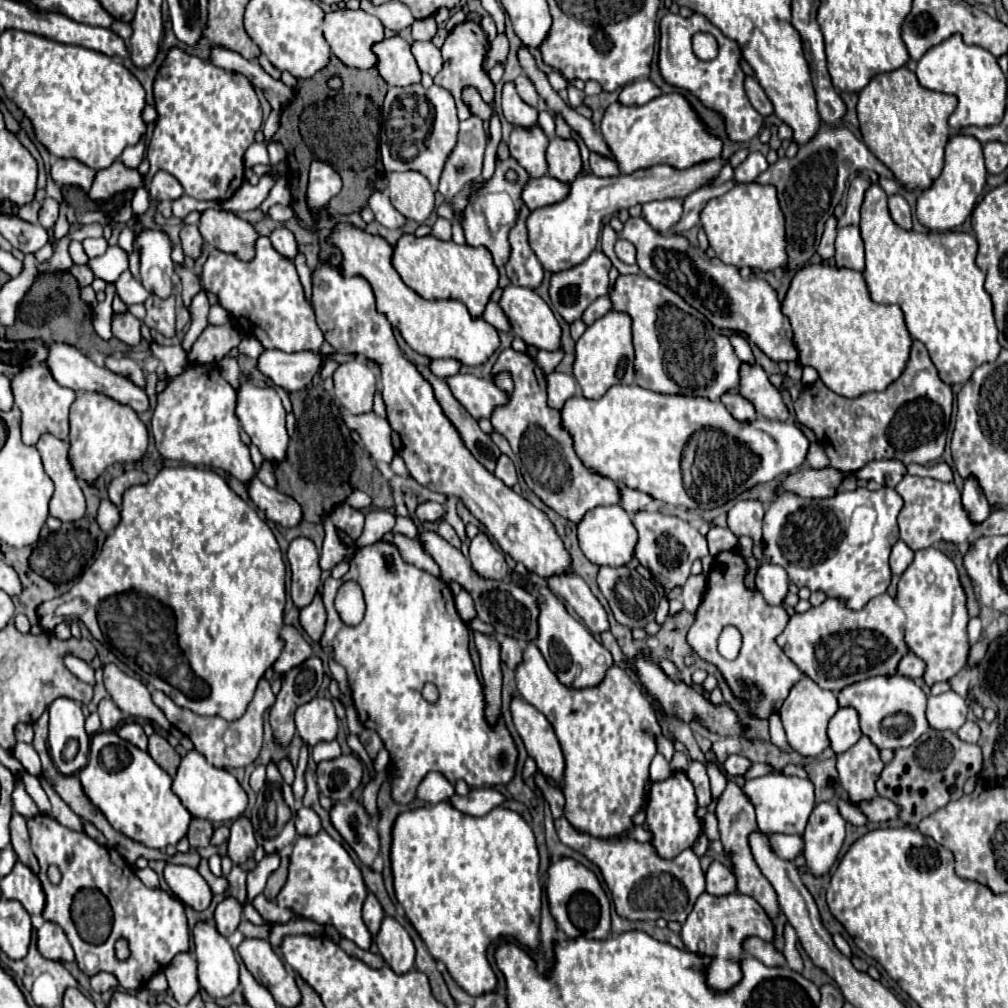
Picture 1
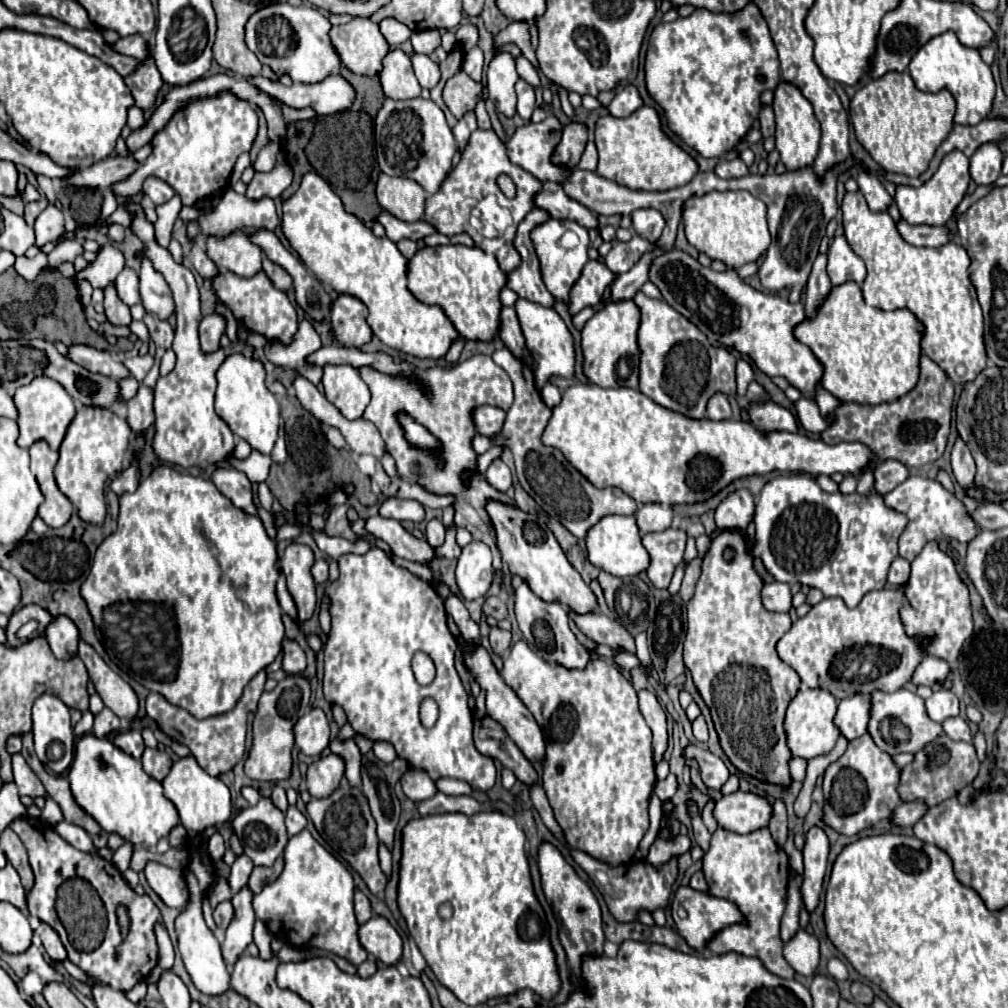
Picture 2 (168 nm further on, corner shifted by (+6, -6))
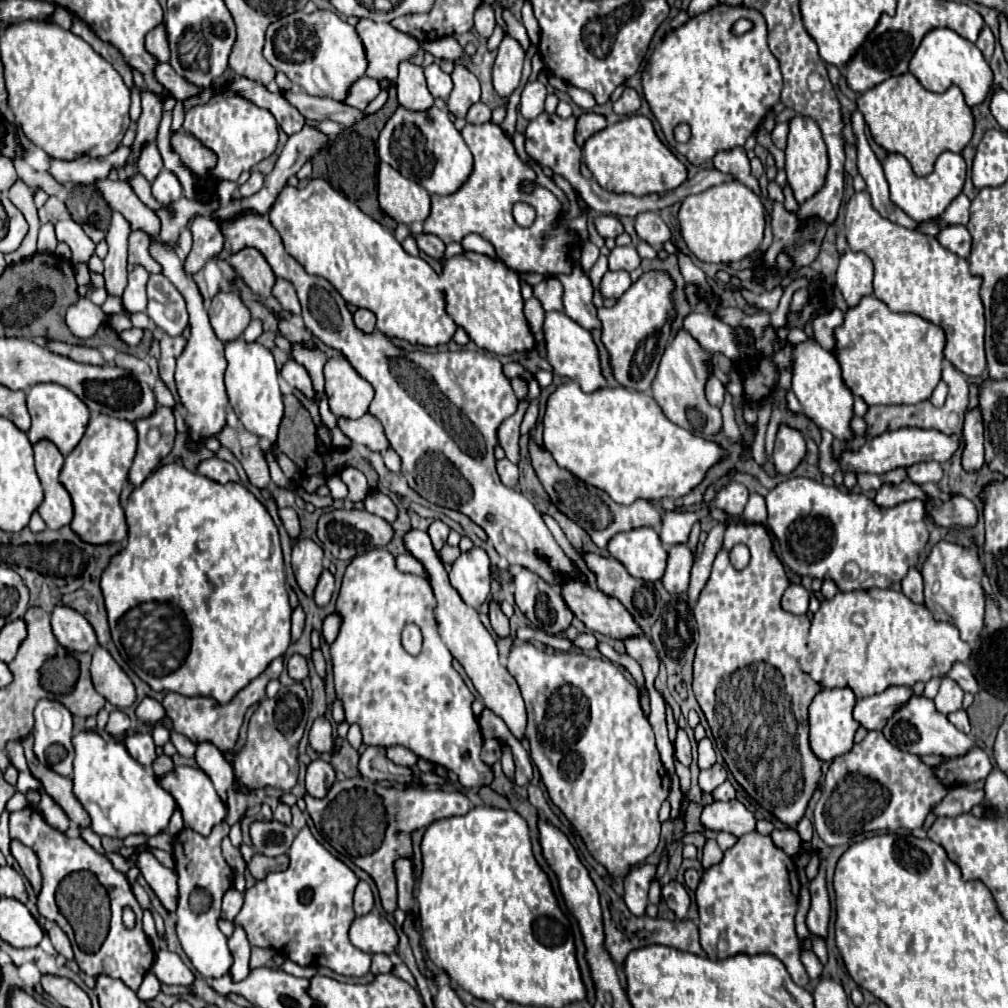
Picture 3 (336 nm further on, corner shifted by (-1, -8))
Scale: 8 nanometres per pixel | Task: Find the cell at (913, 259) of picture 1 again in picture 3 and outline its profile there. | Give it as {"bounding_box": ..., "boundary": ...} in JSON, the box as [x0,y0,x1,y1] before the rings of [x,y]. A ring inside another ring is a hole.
{"bounding_box":[846,190,986,378],"boundary":[[[866,190],[856,192],[846,204],[846,238],[850,250],[862,250],[874,262],[874,296],[882,300],[892,312],[912,312],[924,320],[940,326],[946,332],[944,358],[962,374],[970,378],[980,378],[986,372],[984,354],[984,306],[980,300],[978,276],[970,274],[970,264],[966,258],[942,248],[932,236],[924,236],[916,230],[908,230],[882,218],[870,204],[870,194]]]}

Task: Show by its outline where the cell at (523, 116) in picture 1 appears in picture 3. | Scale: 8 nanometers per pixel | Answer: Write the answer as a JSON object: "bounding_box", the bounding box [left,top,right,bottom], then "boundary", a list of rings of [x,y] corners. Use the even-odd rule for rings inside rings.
{"bounding_box":[492,36,524,98],"boundary":[[[506,36],[498,48],[498,56],[496,56],[494,68],[492,68],[494,90],[502,98],[510,98],[514,94],[514,90],[520,86],[522,64],[524,64],[522,46],[514,38]]]}

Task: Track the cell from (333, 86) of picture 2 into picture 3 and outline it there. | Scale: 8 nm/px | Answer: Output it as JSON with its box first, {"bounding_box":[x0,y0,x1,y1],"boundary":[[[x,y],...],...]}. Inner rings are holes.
{"bounding_box":[342,76,380,110],"boundary":[[[362,76],[358,78],[350,88],[348,88],[348,94],[346,98],[342,100],[342,104],[346,106],[352,106],[352,108],[358,108],[358,110],[364,110],[380,92],[380,84],[378,80],[372,80],[368,76]]]}

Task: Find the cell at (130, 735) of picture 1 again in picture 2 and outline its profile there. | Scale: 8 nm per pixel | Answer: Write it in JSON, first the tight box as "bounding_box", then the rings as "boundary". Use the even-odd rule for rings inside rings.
{"bounding_box":[113,730,145,758],"boundary":[[[129,730],[129,732],[121,732],[115,736],[113,740],[123,752],[131,754],[133,758],[141,758],[143,750],[145,750],[145,744],[143,744],[143,738],[141,738],[141,732],[135,732],[135,730]]]}

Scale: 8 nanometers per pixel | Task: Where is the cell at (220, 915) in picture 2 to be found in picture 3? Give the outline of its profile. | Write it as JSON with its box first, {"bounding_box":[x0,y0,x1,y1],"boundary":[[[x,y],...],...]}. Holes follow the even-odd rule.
{"bounding_box":[222,888,244,922],"boundary":[[[230,888],[230,890],[224,894],[224,900],[222,900],[222,918],[232,922],[232,920],[236,918],[236,914],[240,912],[242,902],[244,902],[244,896],[242,896],[236,888]]]}

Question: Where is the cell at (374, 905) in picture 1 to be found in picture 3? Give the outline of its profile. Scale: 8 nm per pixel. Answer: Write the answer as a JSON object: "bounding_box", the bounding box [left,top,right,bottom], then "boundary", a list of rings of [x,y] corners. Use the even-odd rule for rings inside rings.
{"bounding_box":[354,882,374,916],"boundary":[[[358,882],[356,892],[354,892],[354,912],[356,916],[366,916],[374,908],[374,896],[372,890],[366,882]]]}

